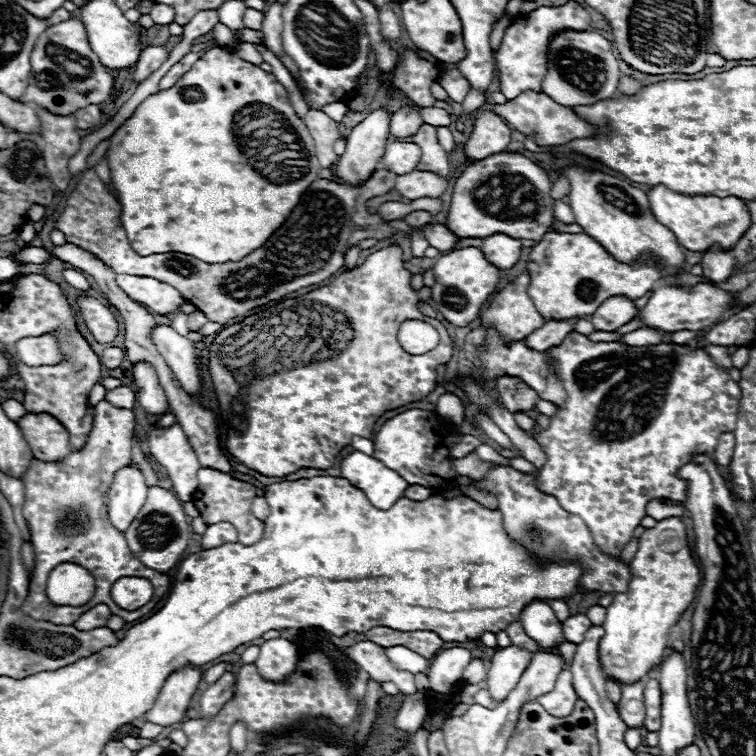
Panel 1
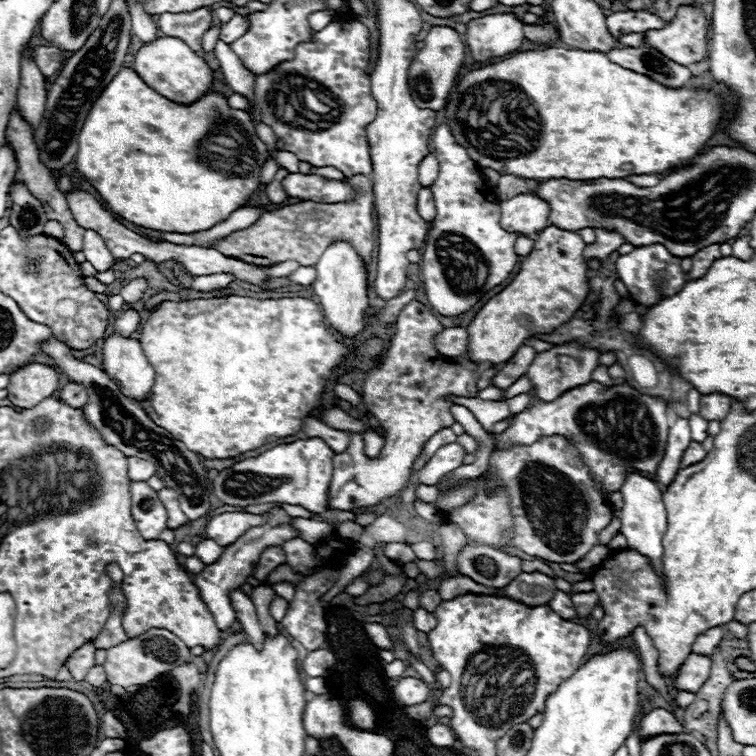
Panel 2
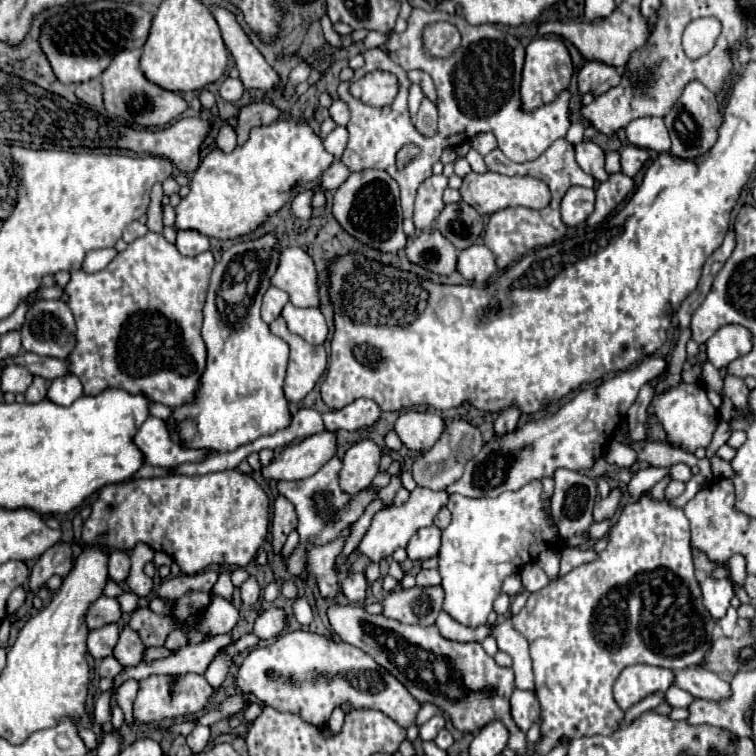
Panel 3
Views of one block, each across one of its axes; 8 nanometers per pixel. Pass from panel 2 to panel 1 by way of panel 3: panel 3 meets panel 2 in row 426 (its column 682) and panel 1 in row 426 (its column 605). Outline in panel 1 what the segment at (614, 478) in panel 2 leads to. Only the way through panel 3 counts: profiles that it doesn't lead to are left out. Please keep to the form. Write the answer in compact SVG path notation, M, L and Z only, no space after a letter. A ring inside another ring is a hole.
M570 332L562 340L562 344L558 344L556 348L550 348L550 356L556 358L558 376L564 382L570 398L566 402L566 408L564 410L558 408L556 416L550 418L548 430L542 430L542 432L534 434L534 438L540 442L544 452L548 452L548 462L542 466L542 474L538 474L534 484L540 492L556 496L566 512L572 512L572 514L580 516L584 520L584 524L590 528L590 532L594 534L596 546L600 546L608 554L618 556L622 552L624 544L632 538L640 520L646 516L644 508L650 500L654 500L654 498L678 500L678 502L686 500L688 484L686 484L686 480L680 480L676 476L678 468L692 462L694 454L706 454L716 464L714 448L718 444L718 436L722 432L734 432L736 412L738 412L738 404L740 404L740 386L730 378L730 374L724 368L718 368L712 362L712 358L704 352L704 348L688 348L688 346L674 344L674 342L668 342L668 344L662 342L662 344L656 344L656 346L626 346L626 344L620 344L620 342L592 342L582 334Z

